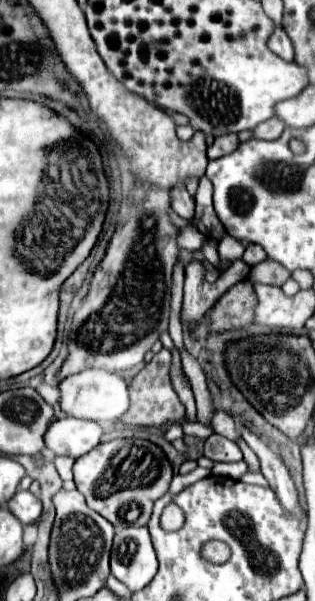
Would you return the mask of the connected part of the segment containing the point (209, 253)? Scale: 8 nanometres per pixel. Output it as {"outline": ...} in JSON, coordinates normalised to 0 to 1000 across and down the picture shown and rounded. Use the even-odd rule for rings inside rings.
{"outline":[[[667,398],[667,404],[641,411],[641,428],[673,441],[692,438],[692,401],[686,398]]]}

